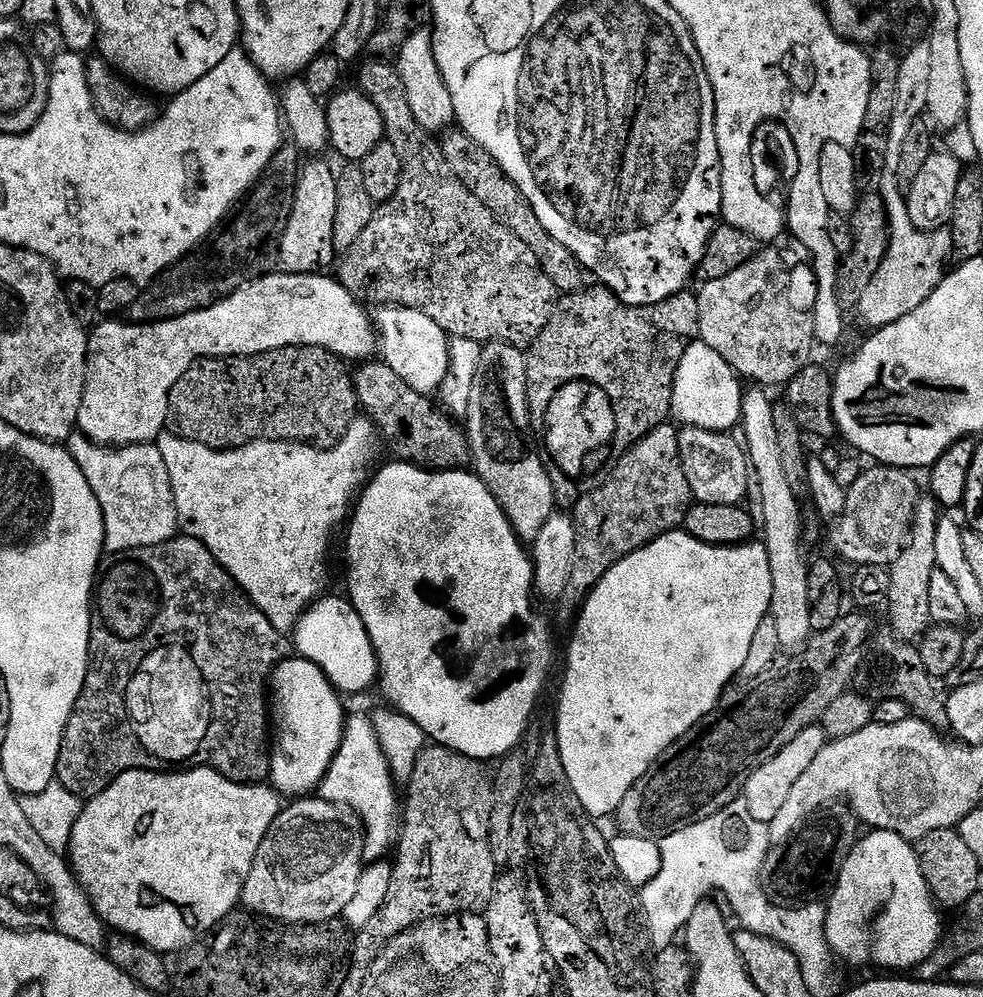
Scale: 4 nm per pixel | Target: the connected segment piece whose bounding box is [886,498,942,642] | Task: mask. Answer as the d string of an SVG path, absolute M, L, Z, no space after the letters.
M921 498L916 507L912 536L904 548L904 553L890 565L890 598L886 605L886 613L892 619L895 635L901 640L916 642L923 637L932 624L930 618L930 574L938 571L934 554L934 534L938 522L942 518L942 508L932 498Z

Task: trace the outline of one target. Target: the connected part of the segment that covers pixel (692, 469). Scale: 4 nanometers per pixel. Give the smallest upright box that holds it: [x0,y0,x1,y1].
[678,426,750,506]

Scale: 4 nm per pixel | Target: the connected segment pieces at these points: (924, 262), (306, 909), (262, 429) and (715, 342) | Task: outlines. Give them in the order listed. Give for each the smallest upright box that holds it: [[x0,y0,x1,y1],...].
[[858,167,953,330],[243,798,366,925],[168,348,358,448],[698,251,816,388]]

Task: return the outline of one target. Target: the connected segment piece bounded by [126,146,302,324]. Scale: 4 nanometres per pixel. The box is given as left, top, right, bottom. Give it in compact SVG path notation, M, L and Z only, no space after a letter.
M295 146L281 147L243 203L195 251L151 281L128 308L127 319L134 324L157 324L159 320L173 320L209 308L226 299L243 284L269 275L280 246L280 236L286 230L292 213L301 167L300 149Z

